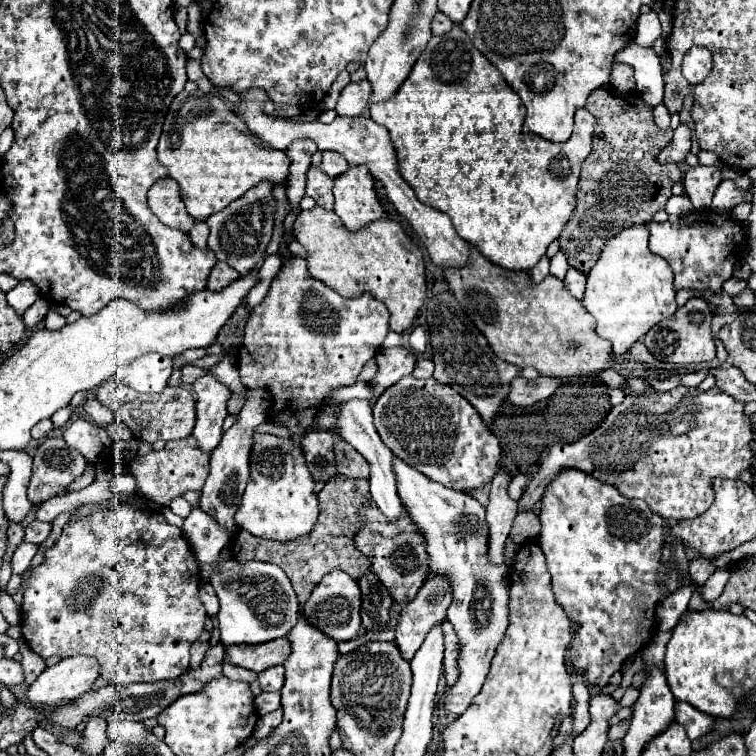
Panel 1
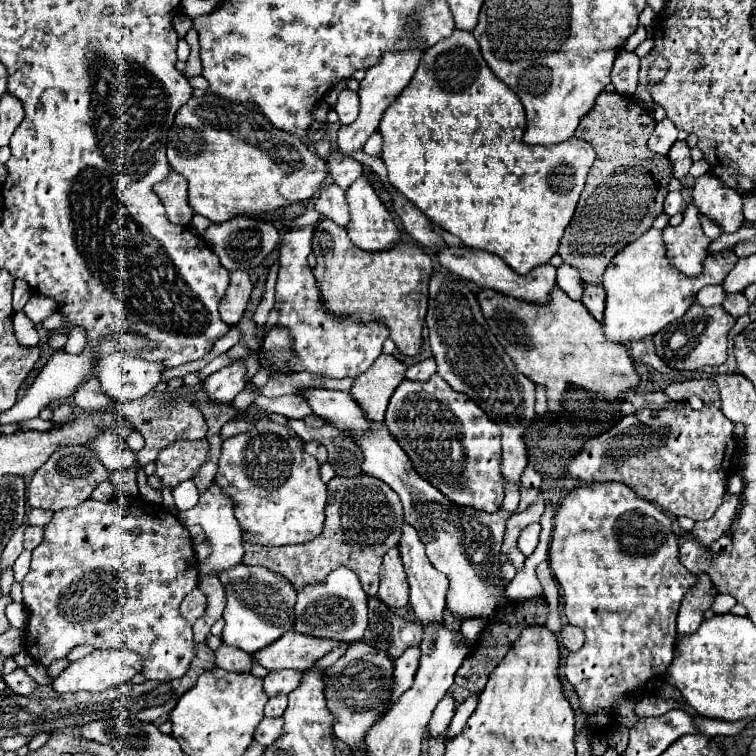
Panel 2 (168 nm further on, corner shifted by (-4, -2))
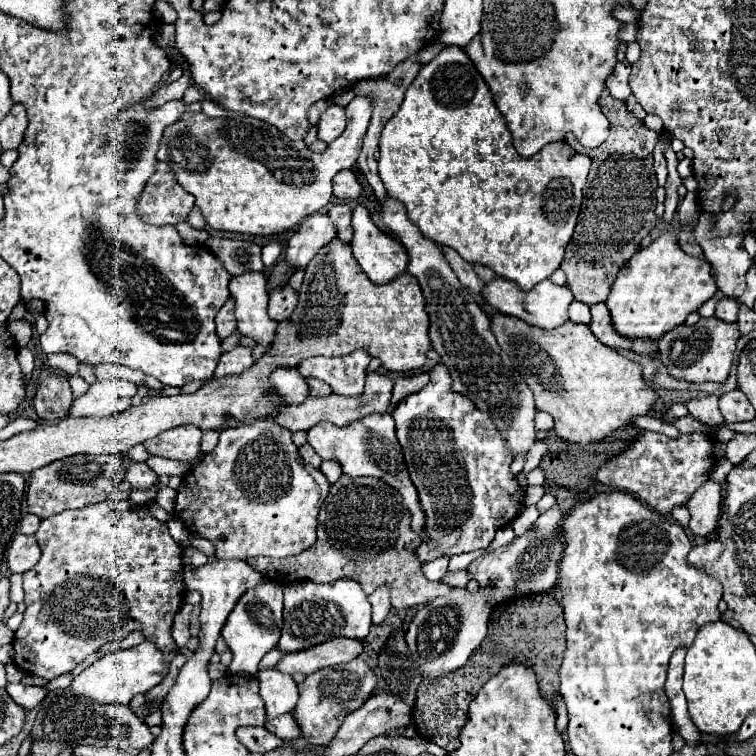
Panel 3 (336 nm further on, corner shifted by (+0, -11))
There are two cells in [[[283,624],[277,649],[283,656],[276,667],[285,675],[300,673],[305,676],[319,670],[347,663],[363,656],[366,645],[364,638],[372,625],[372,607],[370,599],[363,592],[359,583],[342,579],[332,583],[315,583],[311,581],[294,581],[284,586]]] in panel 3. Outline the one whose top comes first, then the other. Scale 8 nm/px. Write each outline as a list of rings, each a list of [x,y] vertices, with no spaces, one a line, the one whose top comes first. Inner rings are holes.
[[[342,579],[332,583],[294,581],[284,586],[283,624],[277,649],[282,654],[305,651],[332,639],[364,640],[372,625],[370,599],[359,583]]]
[[[332,639],[305,651],[283,654],[276,667],[285,675],[300,673],[308,676],[313,672],[363,656],[365,648],[364,640]]]

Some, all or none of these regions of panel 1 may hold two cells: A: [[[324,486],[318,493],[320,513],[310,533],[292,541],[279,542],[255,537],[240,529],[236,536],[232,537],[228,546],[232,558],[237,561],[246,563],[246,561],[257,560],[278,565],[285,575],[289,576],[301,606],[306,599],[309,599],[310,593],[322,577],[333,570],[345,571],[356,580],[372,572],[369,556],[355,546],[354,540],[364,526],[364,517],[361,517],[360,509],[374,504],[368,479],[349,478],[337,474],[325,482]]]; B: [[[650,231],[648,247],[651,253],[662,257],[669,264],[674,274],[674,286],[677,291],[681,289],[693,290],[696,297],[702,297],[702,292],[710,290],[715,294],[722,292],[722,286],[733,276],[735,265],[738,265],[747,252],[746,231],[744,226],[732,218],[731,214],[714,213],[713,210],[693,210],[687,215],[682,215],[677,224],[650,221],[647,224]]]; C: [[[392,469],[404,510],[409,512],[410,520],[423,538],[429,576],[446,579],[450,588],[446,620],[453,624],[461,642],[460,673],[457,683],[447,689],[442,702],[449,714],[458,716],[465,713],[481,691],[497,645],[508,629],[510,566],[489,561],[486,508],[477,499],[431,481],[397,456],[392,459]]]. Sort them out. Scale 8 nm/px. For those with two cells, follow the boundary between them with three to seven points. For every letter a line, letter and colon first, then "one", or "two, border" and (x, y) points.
A: one
B: one
C: one

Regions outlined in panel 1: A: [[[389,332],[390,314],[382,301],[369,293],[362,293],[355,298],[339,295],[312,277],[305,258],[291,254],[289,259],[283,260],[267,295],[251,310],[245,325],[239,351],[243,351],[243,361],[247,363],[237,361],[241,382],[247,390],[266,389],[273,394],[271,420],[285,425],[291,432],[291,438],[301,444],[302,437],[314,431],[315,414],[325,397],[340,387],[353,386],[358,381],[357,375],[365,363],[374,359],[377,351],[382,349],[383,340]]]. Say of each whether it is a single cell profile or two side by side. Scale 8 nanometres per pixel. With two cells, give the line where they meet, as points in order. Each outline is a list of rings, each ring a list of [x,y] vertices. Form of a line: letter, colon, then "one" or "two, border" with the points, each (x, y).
A: one

